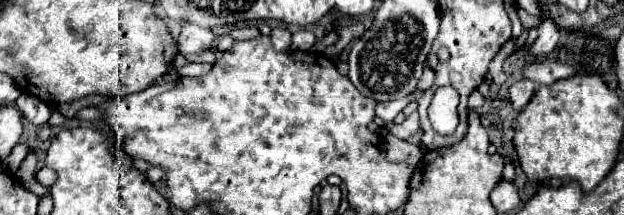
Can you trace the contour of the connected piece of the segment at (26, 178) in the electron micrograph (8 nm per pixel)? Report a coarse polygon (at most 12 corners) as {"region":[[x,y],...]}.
{"region":[[29,152],[16,177],[25,188],[43,196],[47,190],[37,182],[38,158]]}

